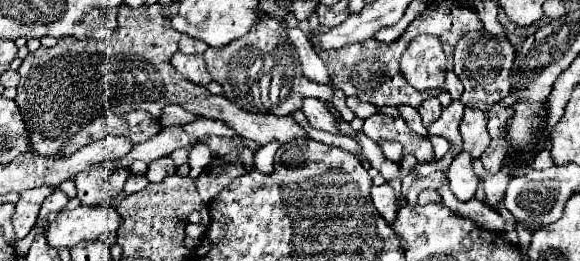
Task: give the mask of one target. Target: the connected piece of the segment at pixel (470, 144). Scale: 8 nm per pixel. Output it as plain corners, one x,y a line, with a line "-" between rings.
466,108
464,118
460,122
460,134
462,134
462,148
476,160
482,156
482,152
490,144
490,136
486,130
486,114
480,110

